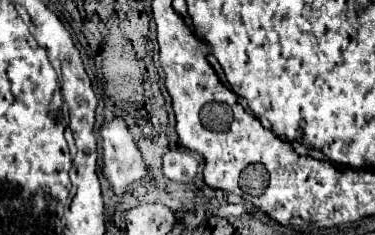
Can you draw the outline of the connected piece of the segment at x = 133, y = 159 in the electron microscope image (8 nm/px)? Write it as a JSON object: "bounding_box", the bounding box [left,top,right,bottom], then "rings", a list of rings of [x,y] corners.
{"bounding_box":[99,116,148,200],"rings":[[[121,116],[105,118],[99,134],[103,144],[103,176],[121,200],[129,185],[148,174],[148,168]]]}

